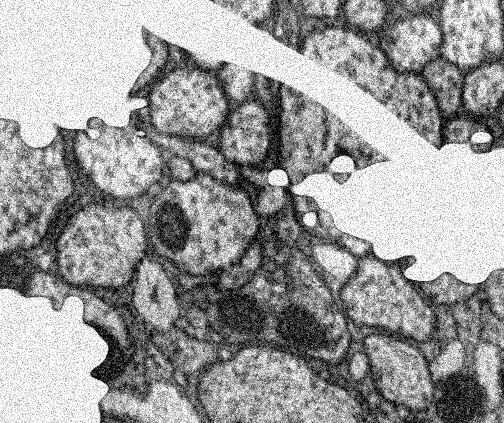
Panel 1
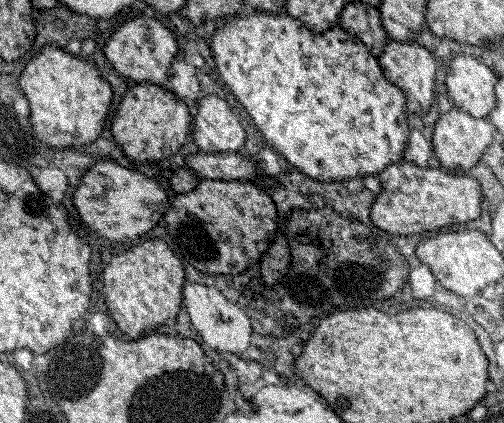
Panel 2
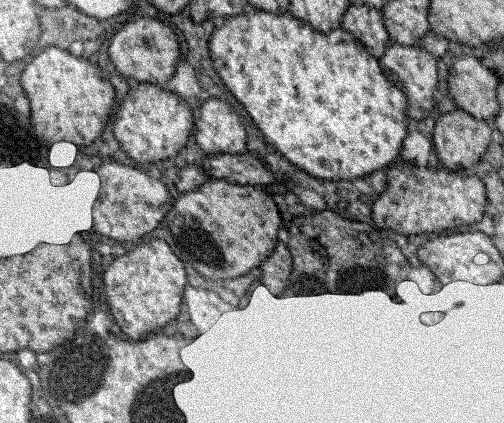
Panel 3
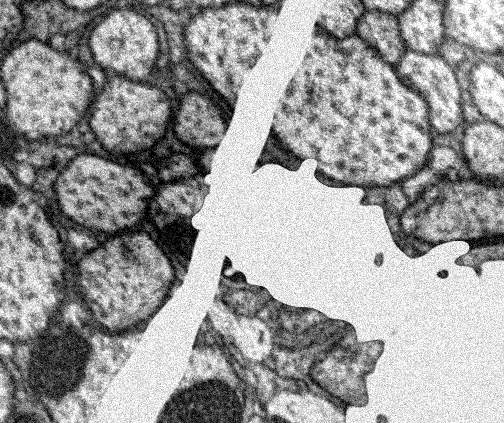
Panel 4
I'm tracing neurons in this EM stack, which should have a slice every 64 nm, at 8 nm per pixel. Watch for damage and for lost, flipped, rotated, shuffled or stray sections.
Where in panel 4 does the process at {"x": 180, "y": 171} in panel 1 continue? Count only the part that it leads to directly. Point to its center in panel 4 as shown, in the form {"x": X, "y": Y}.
{"x": 177, "y": 166}

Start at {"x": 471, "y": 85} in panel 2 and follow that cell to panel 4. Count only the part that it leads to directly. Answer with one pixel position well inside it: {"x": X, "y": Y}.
{"x": 499, "y": 100}

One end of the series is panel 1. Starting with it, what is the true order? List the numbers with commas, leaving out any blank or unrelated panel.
1, 2, 3, 4

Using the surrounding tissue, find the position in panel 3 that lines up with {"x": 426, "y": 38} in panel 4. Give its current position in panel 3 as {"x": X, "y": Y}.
{"x": 414, "y": 33}

